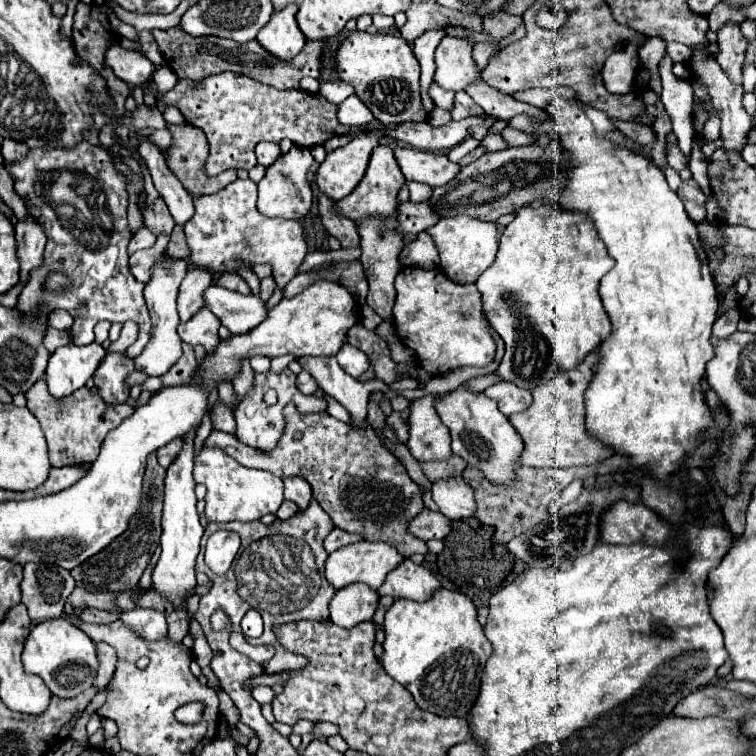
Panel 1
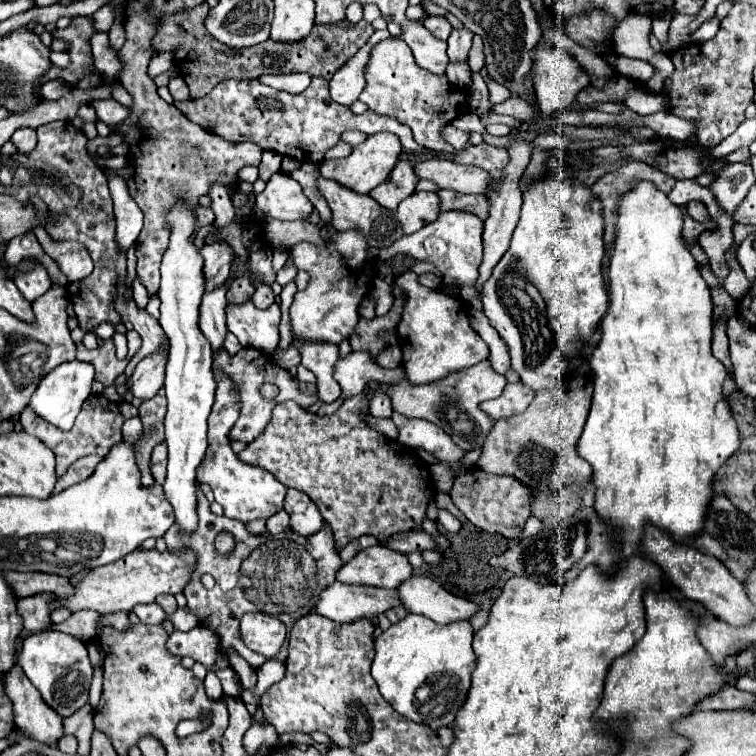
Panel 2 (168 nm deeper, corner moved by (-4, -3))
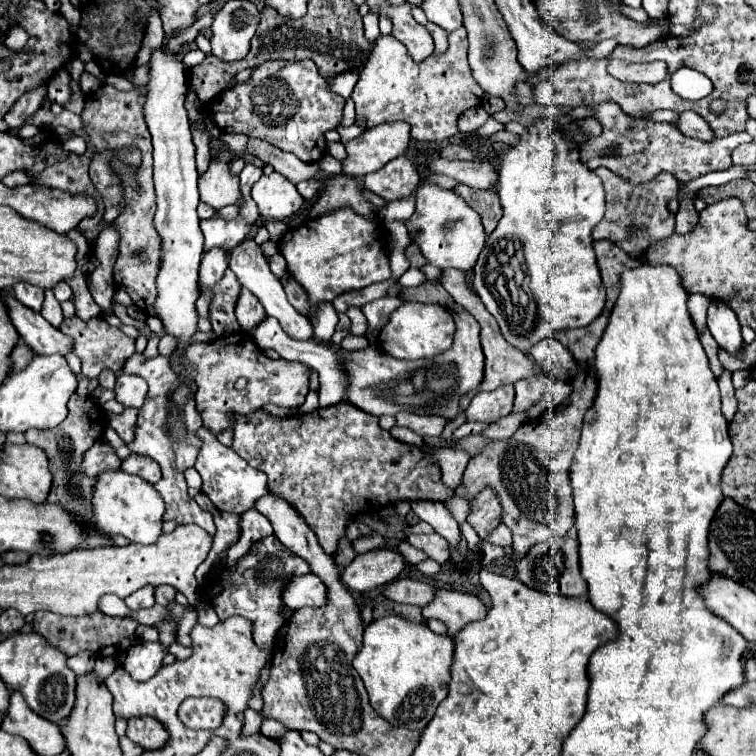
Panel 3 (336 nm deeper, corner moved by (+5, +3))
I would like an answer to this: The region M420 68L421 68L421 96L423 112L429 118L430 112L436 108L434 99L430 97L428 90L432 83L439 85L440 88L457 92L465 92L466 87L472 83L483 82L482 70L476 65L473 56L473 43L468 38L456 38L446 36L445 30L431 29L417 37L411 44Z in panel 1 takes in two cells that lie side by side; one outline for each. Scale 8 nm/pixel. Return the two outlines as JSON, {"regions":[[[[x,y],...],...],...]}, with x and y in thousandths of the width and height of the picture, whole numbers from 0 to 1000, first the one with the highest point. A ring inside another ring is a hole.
{"regions":[[[[570,38],[561,42],[556,49],[552,49],[544,58],[544,65],[557,90],[558,139],[565,157],[567,156],[569,148],[578,140],[574,138],[574,131],[569,128],[566,119],[571,114],[575,95],[575,65],[587,48],[590,48],[589,40]]],[[[587,48],[575,65],[573,110],[602,124],[630,108],[639,104],[627,81],[626,57],[619,50]]]]}

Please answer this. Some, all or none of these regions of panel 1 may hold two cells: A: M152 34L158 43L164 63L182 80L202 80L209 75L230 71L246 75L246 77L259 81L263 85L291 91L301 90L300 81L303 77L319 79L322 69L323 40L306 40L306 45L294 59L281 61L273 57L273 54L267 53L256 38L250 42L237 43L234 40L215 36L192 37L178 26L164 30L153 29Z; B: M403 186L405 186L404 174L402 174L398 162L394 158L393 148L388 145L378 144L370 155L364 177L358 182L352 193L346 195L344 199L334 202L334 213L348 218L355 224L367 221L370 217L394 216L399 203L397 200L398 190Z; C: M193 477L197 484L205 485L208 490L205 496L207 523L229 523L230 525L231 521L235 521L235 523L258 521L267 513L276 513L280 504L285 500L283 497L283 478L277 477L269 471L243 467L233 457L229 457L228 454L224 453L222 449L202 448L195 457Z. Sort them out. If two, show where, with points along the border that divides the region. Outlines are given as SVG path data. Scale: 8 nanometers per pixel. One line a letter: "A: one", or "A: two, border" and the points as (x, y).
A: one
B: one
C: one

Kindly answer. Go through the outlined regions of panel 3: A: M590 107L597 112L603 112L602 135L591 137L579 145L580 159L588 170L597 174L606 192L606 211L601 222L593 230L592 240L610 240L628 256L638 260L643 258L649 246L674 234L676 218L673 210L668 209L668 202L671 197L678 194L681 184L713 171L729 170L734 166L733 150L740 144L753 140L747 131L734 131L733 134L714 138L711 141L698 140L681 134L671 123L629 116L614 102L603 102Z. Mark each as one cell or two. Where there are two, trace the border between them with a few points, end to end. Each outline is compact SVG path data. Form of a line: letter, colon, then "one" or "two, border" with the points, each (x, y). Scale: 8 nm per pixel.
A: two, border (593, 170), (604, 166), (636, 183), (644, 183), (665, 170), (681, 183)

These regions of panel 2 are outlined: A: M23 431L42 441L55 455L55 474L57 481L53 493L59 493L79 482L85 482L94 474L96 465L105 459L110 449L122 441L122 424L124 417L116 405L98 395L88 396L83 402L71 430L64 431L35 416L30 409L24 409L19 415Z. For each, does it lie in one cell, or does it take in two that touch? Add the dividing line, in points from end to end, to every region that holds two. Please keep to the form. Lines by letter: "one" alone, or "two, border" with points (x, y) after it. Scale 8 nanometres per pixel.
A: two, border (103, 458), (96, 454), (84, 455), (76, 459), (64, 473), (57, 477)

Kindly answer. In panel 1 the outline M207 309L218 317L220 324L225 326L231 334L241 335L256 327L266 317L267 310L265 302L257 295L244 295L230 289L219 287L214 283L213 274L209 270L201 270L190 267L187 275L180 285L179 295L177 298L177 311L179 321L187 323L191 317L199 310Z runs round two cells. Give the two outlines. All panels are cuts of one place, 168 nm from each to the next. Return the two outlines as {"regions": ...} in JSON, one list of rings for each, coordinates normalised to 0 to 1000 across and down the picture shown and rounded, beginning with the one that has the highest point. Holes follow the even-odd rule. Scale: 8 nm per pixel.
{"regions":[[[[251,353],[238,377],[234,394],[237,425],[247,427],[263,410],[269,410],[271,384],[283,376],[283,365],[276,357]]],[[[278,377],[269,392],[269,409],[288,419],[306,442],[319,443],[339,433],[352,419],[351,399],[340,390],[323,390]]]]}

